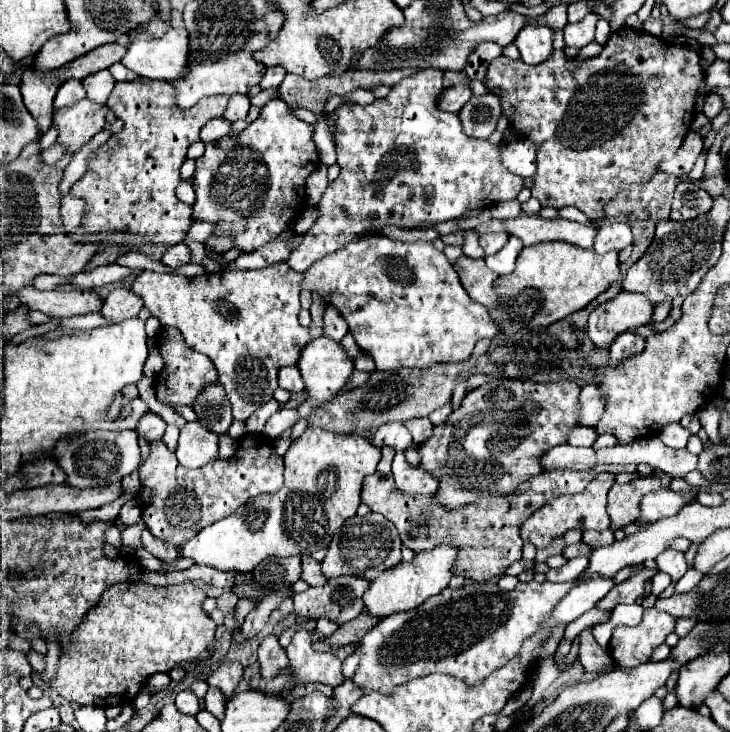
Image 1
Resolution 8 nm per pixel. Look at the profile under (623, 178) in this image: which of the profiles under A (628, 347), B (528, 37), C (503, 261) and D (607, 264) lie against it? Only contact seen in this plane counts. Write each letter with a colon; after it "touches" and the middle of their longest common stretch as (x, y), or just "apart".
A: apart
B: touches (535, 64)
C: apart
D: apart

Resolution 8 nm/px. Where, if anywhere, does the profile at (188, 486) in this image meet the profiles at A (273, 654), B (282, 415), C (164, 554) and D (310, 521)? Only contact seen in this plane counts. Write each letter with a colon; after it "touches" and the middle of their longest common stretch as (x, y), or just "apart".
A: apart
B: touches (267, 437)
C: touches (159, 538)
D: touches (241, 504)

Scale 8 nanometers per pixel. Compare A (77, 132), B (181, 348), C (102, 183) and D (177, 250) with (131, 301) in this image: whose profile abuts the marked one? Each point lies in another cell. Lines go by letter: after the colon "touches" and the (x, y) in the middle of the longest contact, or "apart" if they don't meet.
A: apart
B: apart
C: apart
D: apart

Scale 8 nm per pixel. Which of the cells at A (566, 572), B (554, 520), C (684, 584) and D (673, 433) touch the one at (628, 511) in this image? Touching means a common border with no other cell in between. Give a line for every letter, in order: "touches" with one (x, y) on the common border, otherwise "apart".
A: apart
B: touches (606, 505)
C: apart
D: apart

